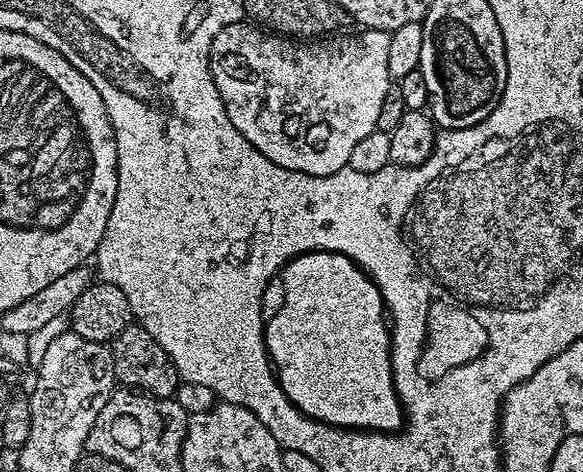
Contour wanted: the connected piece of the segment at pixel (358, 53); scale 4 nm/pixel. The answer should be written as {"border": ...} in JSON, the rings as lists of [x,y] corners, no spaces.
{"border":[[[245,23],[240,29],[240,51],[228,49],[228,39],[216,37],[212,44],[212,51],[208,55],[208,62],[212,68],[214,83],[222,95],[222,103],[230,115],[230,123],[234,123],[234,127],[238,127],[238,131],[242,135],[246,135],[248,142],[258,151],[262,151],[262,155],[266,155],[266,159],[278,163],[278,167],[286,167],[290,171],[302,171],[306,175],[315,177],[329,177],[338,171],[347,169],[348,160],[355,145],[361,139],[366,139],[366,135],[377,132],[376,124],[378,115],[382,112],[382,99],[386,99],[386,91],[394,83],[389,66],[391,33],[381,29],[366,28],[361,28],[359,32],[357,37],[341,36],[339,38],[339,40],[341,39],[340,45],[324,45],[328,43],[305,43],[303,40],[280,36],[271,31],[265,31],[255,24]]]}

